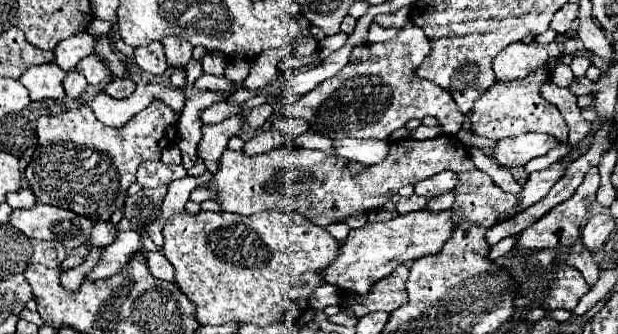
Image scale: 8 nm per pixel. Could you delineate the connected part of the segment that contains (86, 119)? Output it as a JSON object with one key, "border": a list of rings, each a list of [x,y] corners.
{"border":[[[154,101],[144,111],[134,115],[130,123],[126,123],[120,129],[112,129],[102,125],[94,117],[90,107],[78,107],[62,115],[40,117],[36,133],[38,133],[38,147],[24,171],[36,201],[74,211],[76,215],[84,215],[92,221],[110,221],[112,213],[124,205],[126,191],[136,181],[138,165],[144,161],[158,161],[162,153],[162,143],[172,141],[176,137],[176,113],[168,105]]]}

